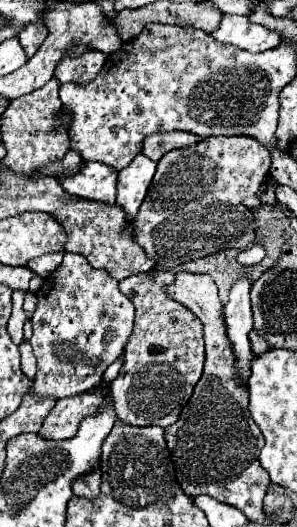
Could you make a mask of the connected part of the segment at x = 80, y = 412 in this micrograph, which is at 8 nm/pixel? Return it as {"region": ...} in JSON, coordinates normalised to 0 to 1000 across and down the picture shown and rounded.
{"region":[[[364,731],[323,734],[310,742],[290,742],[290,746],[269,746],[249,753],[195,757],[182,776],[148,795],[148,806],[128,818],[128,825],[141,833],[182,833],[182,837],[242,833],[263,818],[269,795],[283,787],[310,787],[310,780],[323,780],[337,772],[337,765],[357,750],[364,750]]]}

